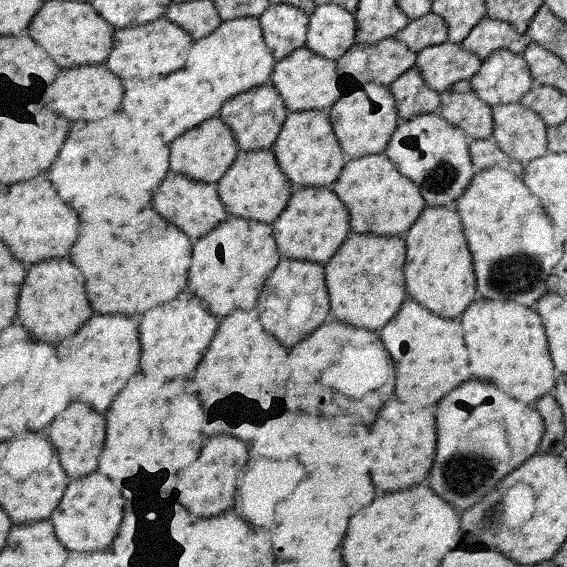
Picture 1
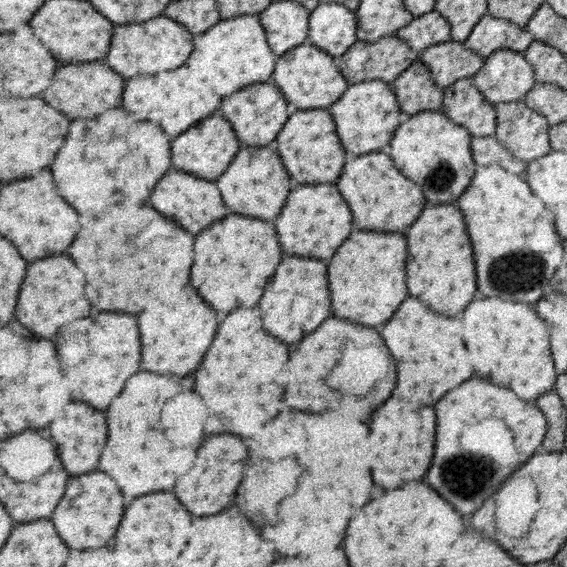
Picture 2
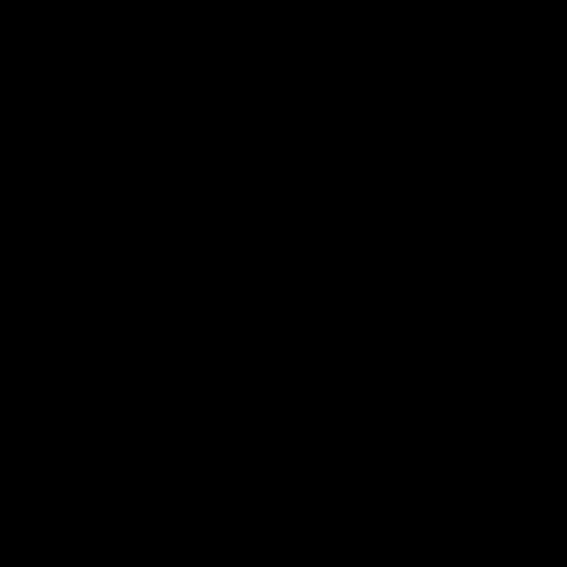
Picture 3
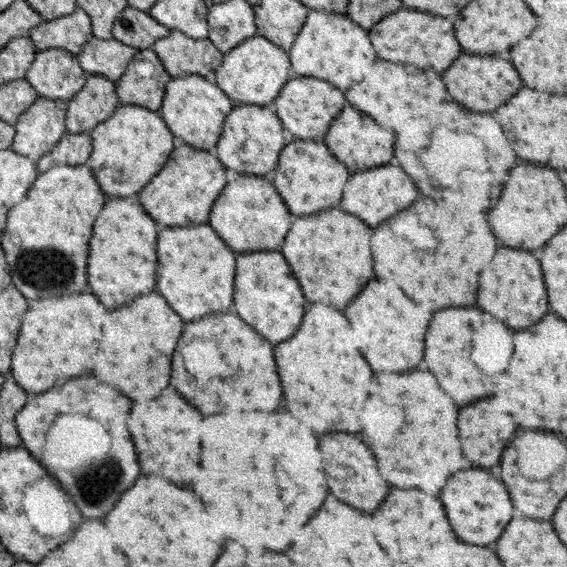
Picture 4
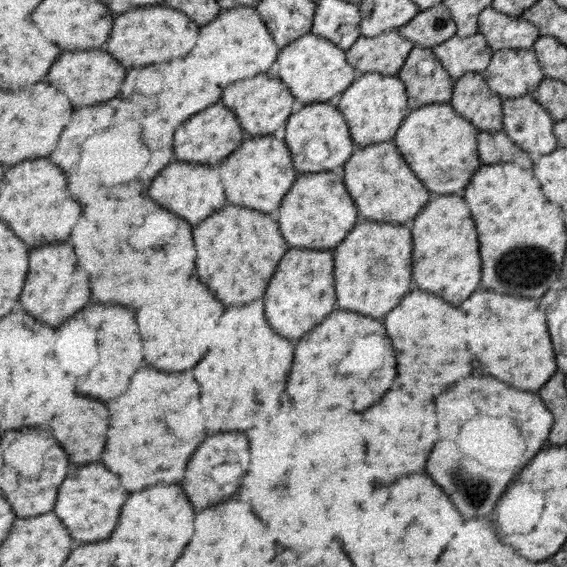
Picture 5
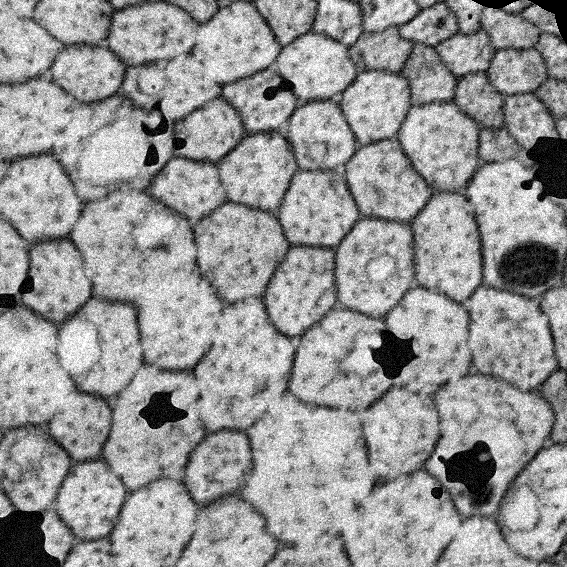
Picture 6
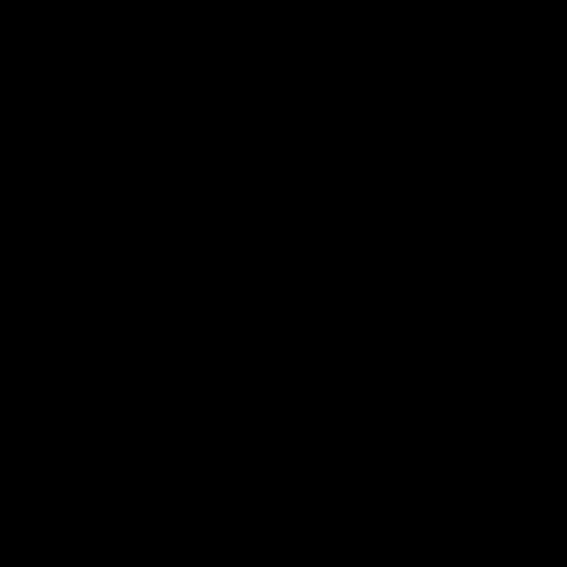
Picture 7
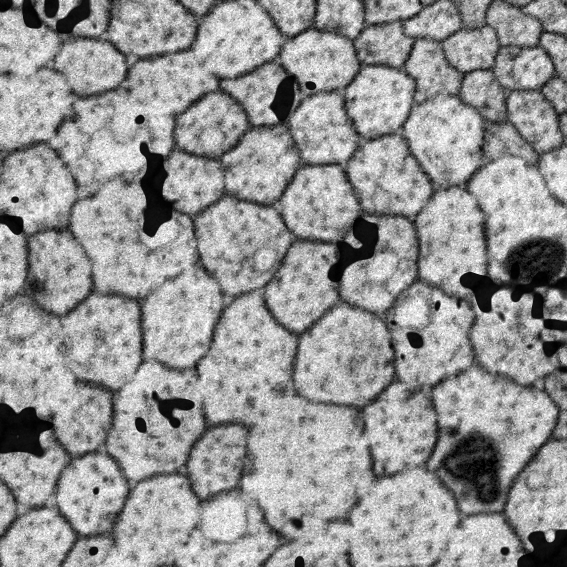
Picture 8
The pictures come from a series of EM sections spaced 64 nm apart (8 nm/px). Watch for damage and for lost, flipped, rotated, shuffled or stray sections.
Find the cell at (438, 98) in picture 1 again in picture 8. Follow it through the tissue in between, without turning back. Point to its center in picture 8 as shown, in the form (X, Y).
(427, 63)

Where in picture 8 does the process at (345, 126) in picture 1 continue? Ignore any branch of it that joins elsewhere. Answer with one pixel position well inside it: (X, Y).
(381, 99)

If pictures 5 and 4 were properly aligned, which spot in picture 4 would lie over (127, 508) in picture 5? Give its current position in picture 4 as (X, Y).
(439, 508)

